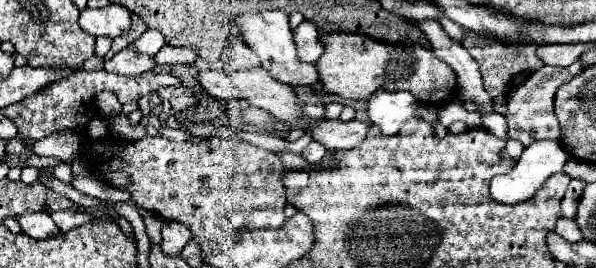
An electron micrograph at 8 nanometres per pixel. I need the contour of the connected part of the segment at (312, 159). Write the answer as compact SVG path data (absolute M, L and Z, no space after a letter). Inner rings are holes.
M309 142L305 148L303 148L303 152L301 152L301 156L309 162L309 164L317 164L323 156L325 156L325 148L323 146L319 146L319 142Z

